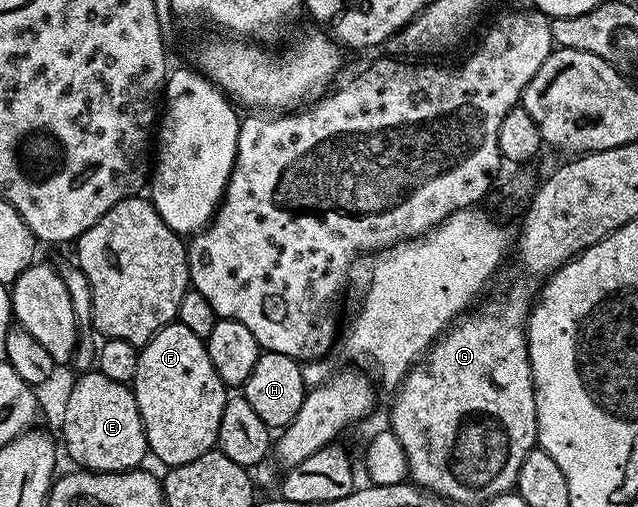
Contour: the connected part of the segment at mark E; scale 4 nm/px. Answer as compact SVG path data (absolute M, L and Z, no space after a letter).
M97 370L81 373L62 408L62 440L77 467L91 472L128 472L148 456L146 431L133 391Z

